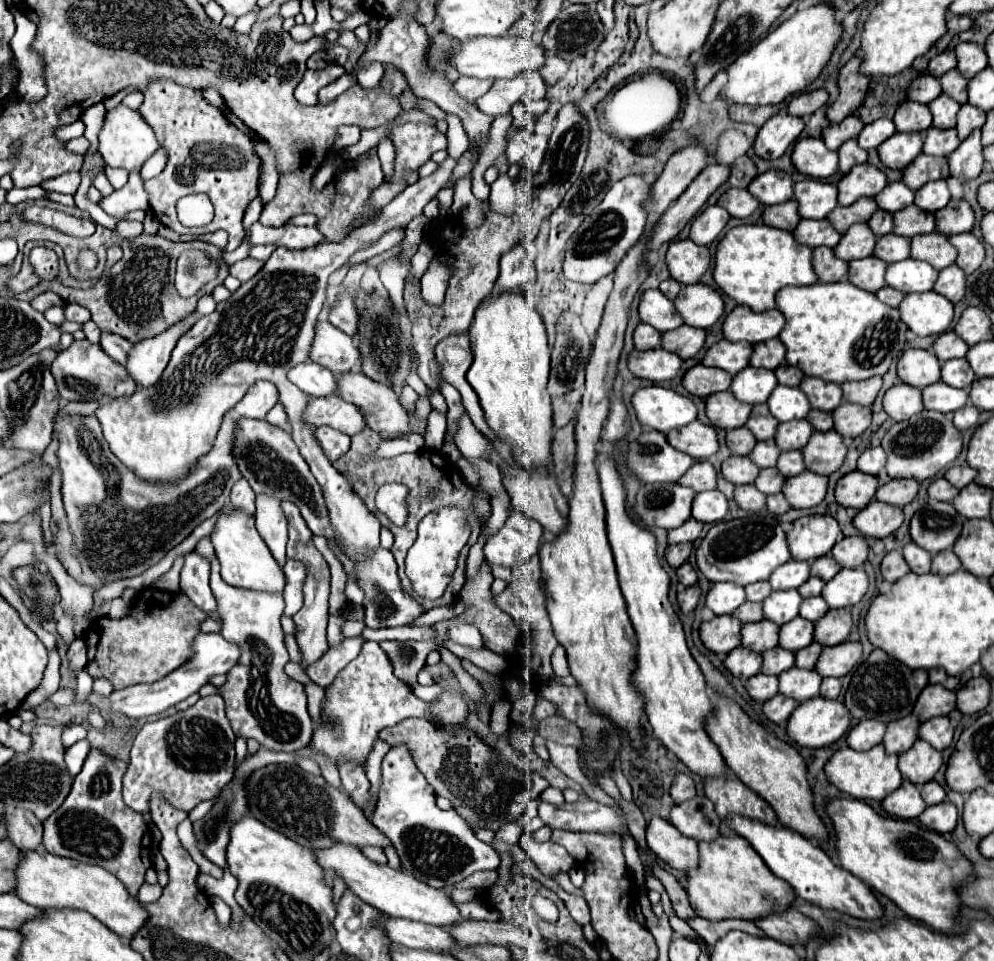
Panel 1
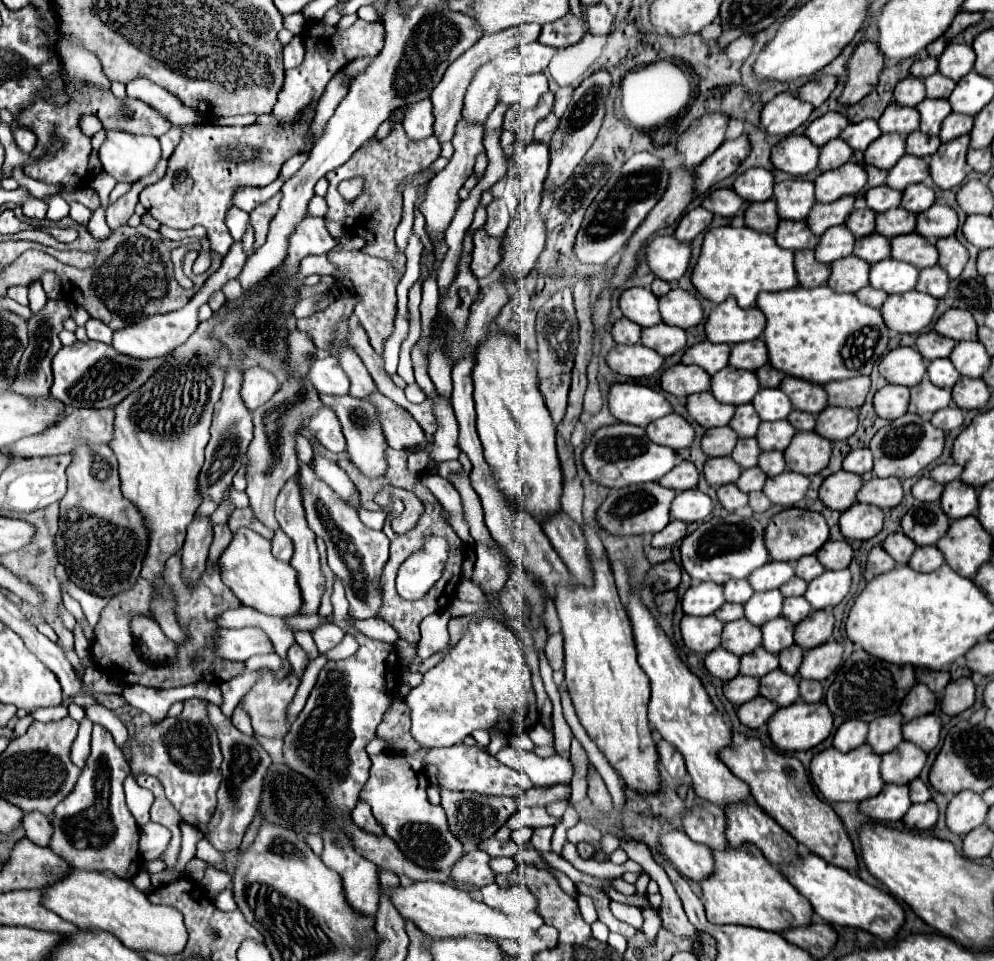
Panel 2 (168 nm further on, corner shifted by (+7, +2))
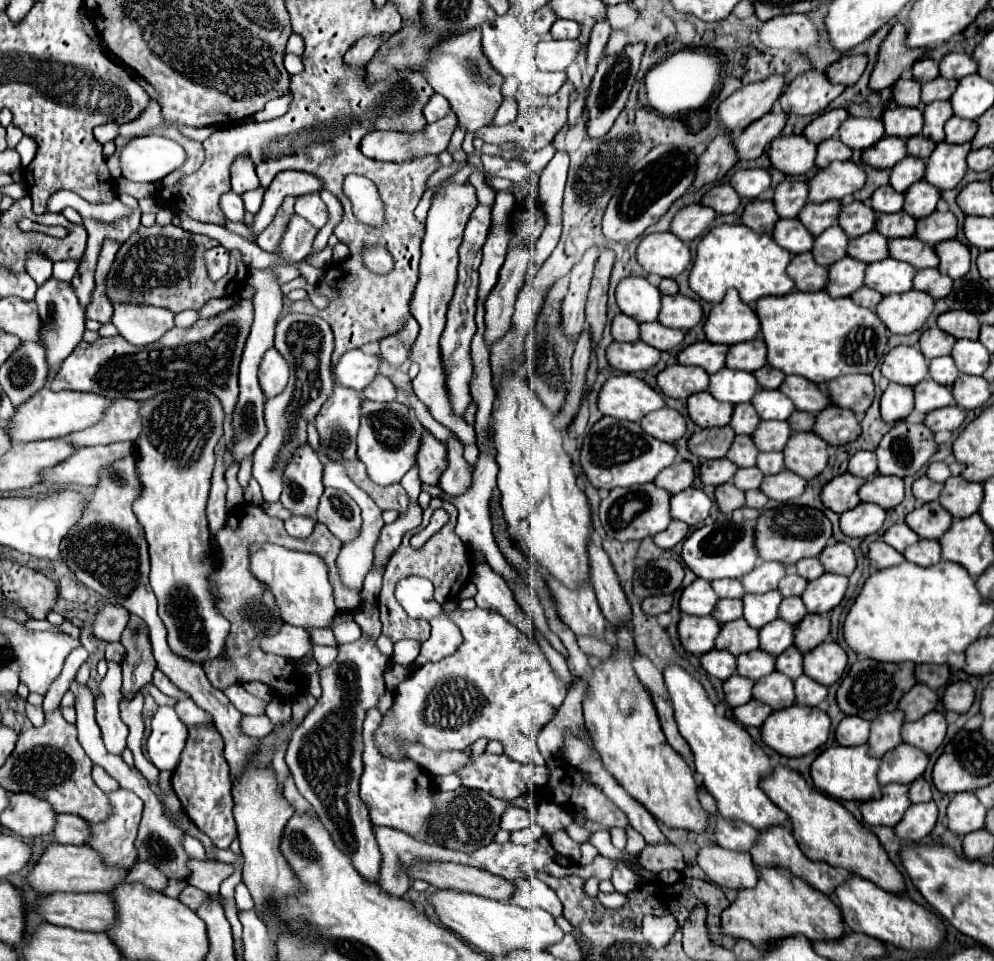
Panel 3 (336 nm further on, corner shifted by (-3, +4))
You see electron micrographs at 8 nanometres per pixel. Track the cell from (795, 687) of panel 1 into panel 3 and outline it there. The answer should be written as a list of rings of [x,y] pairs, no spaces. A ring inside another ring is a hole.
[[[772,672],[766,678],[756,682],[754,698],[770,704],[774,710],[788,708],[796,702],[794,700],[794,682],[780,672]]]

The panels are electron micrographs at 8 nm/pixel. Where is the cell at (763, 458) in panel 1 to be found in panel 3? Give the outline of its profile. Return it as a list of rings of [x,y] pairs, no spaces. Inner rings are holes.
[[[736,436],[734,446],[726,454],[726,458],[730,458],[734,464],[738,464],[738,468],[750,468],[750,466],[756,466],[758,452],[760,450],[754,446],[752,436]]]

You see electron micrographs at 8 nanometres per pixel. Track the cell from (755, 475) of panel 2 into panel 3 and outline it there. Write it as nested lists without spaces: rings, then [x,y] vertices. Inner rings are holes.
[[[754,466],[754,468],[740,468],[734,476],[734,486],[740,490],[752,490],[752,488],[760,488],[764,474]]]

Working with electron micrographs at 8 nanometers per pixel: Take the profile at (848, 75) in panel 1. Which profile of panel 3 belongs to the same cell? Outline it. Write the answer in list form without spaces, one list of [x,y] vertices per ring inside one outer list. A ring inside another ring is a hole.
[[[894,24],[884,42],[880,44],[878,62],[872,70],[868,88],[872,92],[880,92],[884,88],[890,88],[904,70],[910,70],[912,64],[924,54],[924,50],[912,50],[904,46],[906,38],[906,26]]]

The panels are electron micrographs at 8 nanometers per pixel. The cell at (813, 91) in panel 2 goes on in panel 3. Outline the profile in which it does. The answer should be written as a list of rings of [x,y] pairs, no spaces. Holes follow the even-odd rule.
[[[842,56],[836,60],[828,70],[826,76],[832,84],[842,84],[842,86],[852,86],[858,82],[866,68],[866,56]]]

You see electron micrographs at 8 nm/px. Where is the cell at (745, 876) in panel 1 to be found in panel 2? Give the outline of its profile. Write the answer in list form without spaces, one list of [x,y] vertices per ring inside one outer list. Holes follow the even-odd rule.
[[[728,848],[724,852],[716,850],[716,870],[714,874],[700,882],[706,916],[712,924],[742,924],[760,930],[788,930],[812,924],[812,904],[788,882],[788,878],[770,864],[758,848]]]

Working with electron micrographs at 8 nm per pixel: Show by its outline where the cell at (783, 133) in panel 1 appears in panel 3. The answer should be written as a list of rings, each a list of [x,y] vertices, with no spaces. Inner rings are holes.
[[[808,70],[806,74],[796,76],[780,96],[782,110],[794,116],[820,114],[836,96],[844,92],[844,86],[832,86],[826,80],[824,72],[818,70]]]

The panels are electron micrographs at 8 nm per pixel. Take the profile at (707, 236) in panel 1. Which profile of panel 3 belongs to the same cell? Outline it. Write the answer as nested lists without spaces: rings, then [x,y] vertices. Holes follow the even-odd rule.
[[[690,204],[674,216],[670,232],[674,232],[684,242],[692,242],[694,238],[698,238],[700,234],[710,230],[714,218],[716,218],[716,212],[710,210],[708,206]]]

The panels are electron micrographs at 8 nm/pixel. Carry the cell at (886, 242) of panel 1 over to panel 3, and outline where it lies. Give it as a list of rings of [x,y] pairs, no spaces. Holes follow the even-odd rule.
[[[872,230],[872,232],[868,232],[868,234],[860,236],[860,238],[850,240],[848,256],[856,258],[856,260],[862,260],[866,264],[884,260],[884,258],[890,256],[888,254],[888,240],[886,240],[886,236]]]

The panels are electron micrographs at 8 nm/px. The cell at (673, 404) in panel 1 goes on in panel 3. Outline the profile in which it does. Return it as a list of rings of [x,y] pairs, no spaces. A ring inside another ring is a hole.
[[[632,374],[608,378],[598,398],[598,408],[604,416],[632,422],[640,422],[646,414],[664,406],[664,398],[642,378],[636,378]]]

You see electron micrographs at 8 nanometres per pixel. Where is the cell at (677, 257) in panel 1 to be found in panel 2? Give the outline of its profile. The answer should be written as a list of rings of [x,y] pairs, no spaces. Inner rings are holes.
[[[656,236],[646,246],[646,264],[660,280],[666,280],[666,282],[680,280],[688,268],[688,262],[690,262],[690,246],[678,242],[674,236]]]

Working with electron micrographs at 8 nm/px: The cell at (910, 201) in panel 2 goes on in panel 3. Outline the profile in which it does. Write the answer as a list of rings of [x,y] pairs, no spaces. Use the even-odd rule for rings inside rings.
[[[924,180],[914,182],[914,186],[910,186],[904,192],[904,196],[906,196],[904,210],[912,214],[916,220],[932,214],[936,210],[936,202],[940,200],[940,192]]]

